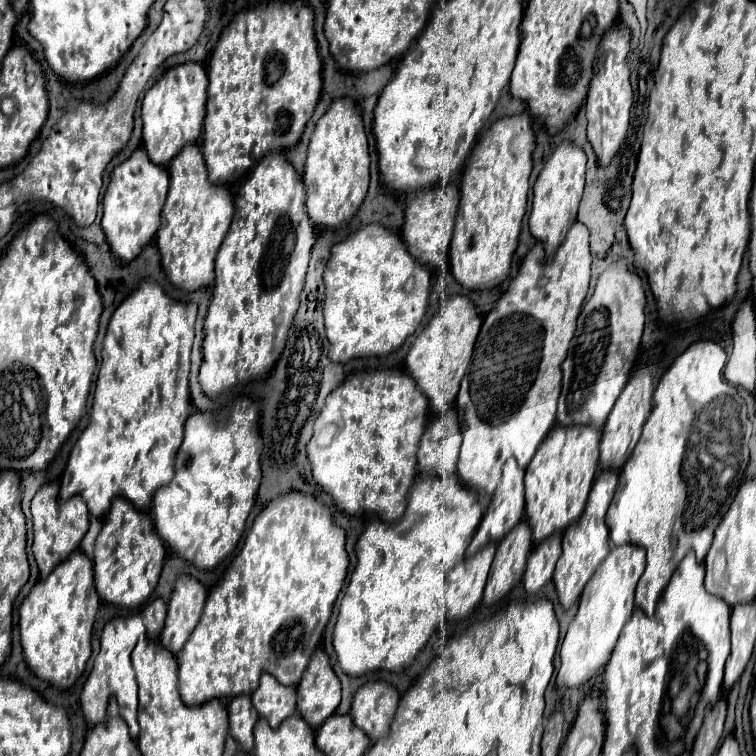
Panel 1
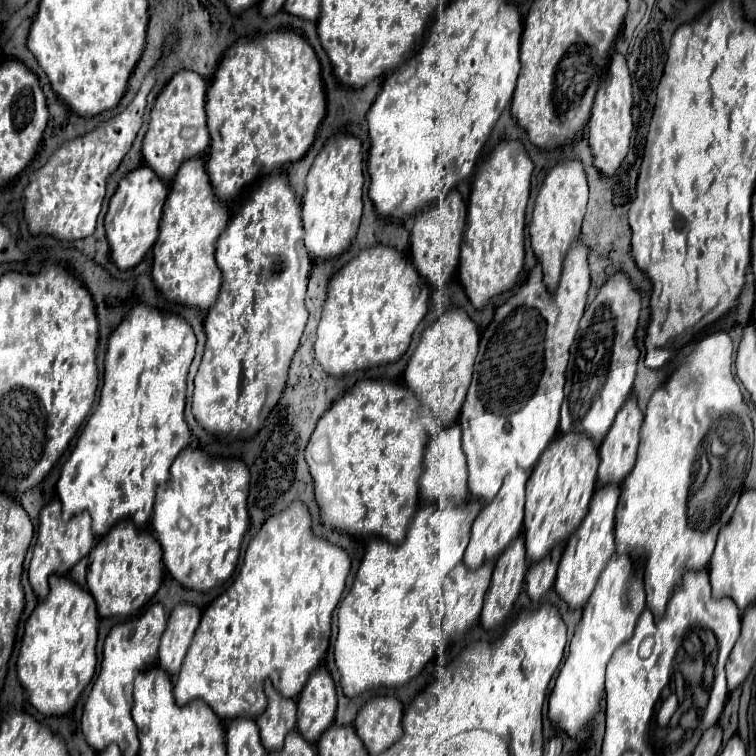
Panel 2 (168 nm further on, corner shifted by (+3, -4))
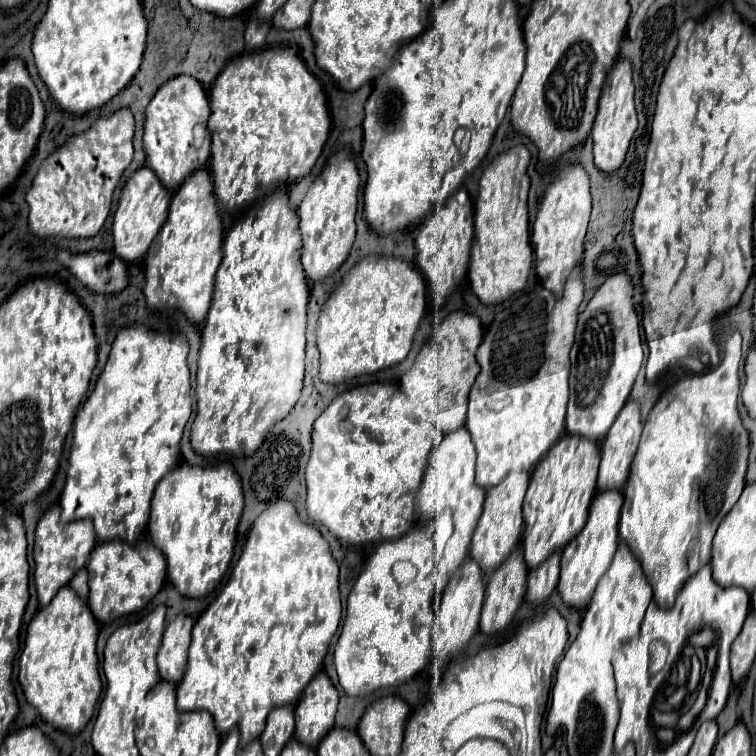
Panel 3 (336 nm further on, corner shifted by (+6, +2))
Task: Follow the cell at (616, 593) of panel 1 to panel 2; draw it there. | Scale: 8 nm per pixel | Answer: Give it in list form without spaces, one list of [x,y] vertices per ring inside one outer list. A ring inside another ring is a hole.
[[[611,557],[599,581],[585,603],[583,617],[575,627],[573,639],[569,643],[569,655],[555,679],[553,693],[549,697],[549,719],[559,725],[567,735],[577,735],[589,719],[599,711],[599,699],[603,695],[605,667],[613,651],[627,639],[631,639],[635,621],[645,609],[643,573],[629,557]]]

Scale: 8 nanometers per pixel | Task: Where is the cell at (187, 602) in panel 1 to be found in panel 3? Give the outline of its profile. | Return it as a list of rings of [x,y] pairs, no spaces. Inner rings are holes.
[[[184,613],[176,615],[176,619],[170,625],[166,625],[164,639],[158,651],[158,669],[164,681],[170,681],[174,685],[182,681],[192,627],[194,627],[194,619]]]

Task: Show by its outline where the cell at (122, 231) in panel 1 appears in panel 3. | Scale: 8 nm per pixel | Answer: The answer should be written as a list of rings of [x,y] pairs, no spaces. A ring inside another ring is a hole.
[[[140,167],[126,181],[126,185],[122,189],[120,203],[118,203],[118,211],[114,215],[114,225],[112,225],[114,253],[120,259],[124,259],[128,263],[134,263],[134,261],[138,261],[138,259],[142,259],[146,255],[150,243],[154,241],[154,237],[162,229],[162,223],[166,221],[166,211],[170,207],[170,199],[172,199],[172,191],[168,191],[158,181],[154,171],[148,169],[148,167]]]

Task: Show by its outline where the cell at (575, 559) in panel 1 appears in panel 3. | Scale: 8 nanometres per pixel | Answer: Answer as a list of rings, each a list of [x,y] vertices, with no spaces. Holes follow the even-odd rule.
[[[620,491],[598,493],[590,505],[590,515],[588,515],[586,527],[562,551],[562,563],[560,563],[562,571],[560,571],[558,593],[560,593],[562,601],[574,609],[588,607],[598,579],[608,571],[608,567],[612,563],[612,557],[618,547],[618,521],[620,521],[622,503],[624,503],[624,497]]]

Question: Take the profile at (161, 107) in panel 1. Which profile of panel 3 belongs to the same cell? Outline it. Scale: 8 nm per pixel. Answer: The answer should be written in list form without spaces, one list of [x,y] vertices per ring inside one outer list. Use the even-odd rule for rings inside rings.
[[[178,75],[166,81],[146,107],[144,151],[148,167],[158,175],[166,189],[176,191],[186,175],[202,169],[210,159],[212,135],[208,131],[210,103],[202,85],[190,75]]]

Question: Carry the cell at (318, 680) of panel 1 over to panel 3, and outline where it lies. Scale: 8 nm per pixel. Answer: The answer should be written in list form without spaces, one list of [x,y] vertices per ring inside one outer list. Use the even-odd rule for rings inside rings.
[[[320,671],[304,689],[296,707],[296,733],[294,737],[306,747],[316,747],[324,735],[334,727],[338,705],[338,689],[328,675]]]

